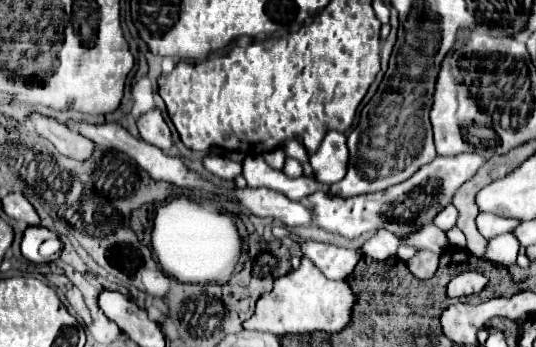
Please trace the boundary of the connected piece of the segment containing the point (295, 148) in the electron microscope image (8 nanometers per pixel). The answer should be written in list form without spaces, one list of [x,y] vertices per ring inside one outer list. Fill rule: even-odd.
[[[284,141],[282,149],[284,149],[284,153],[288,153],[288,157],[292,157],[292,159],[300,161],[304,175],[312,176],[313,171],[308,162],[308,151],[304,149],[304,145],[300,145],[300,141]]]

